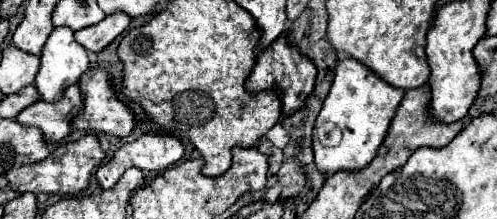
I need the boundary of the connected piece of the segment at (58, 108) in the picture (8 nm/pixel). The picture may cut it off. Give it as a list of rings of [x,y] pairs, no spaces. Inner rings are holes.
[[[74,84],[64,92],[58,102],[48,104],[44,100],[38,100],[22,110],[16,120],[22,126],[40,128],[46,142],[62,142],[70,134],[72,118],[80,112],[78,106],[82,106],[82,96],[78,84]]]

